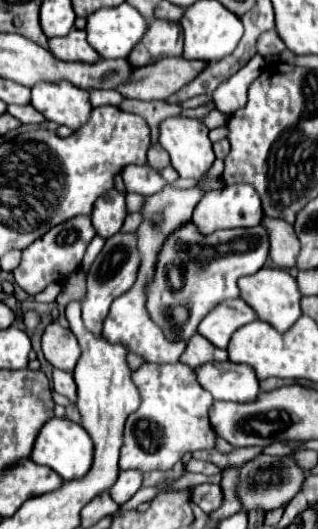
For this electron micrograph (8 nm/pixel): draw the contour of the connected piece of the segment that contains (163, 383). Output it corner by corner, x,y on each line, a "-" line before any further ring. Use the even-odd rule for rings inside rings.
143,363
135,371
135,385
141,393
141,407
129,415
125,423
125,437
119,467
139,471
169,471
185,453
197,449
215,449
215,431
209,425
207,411
213,403
209,391
205,391
191,367
183,363
153,365

